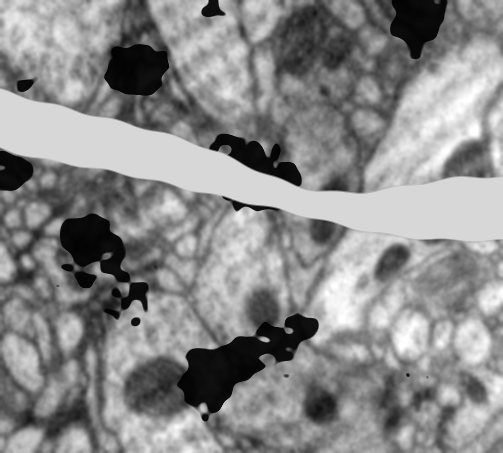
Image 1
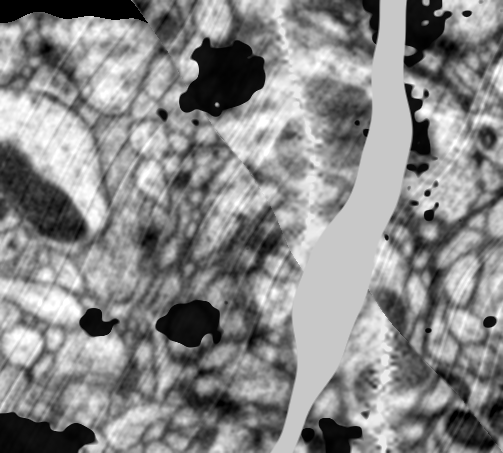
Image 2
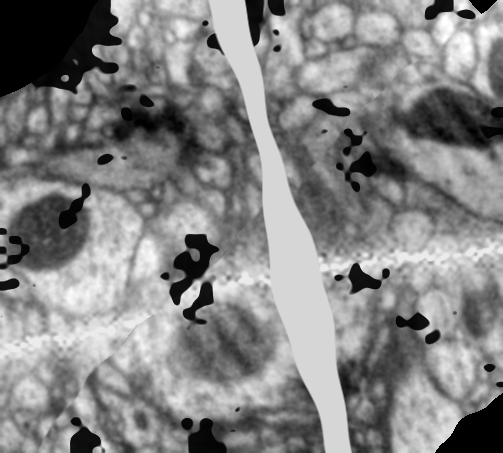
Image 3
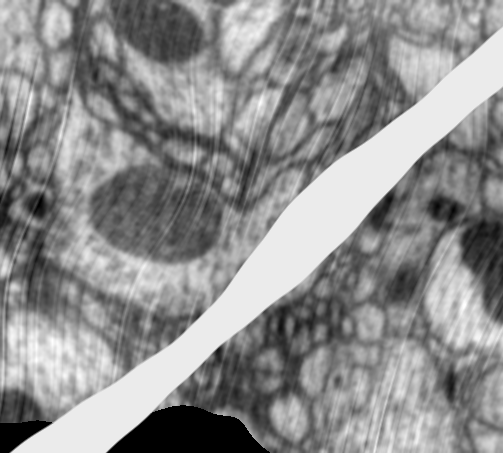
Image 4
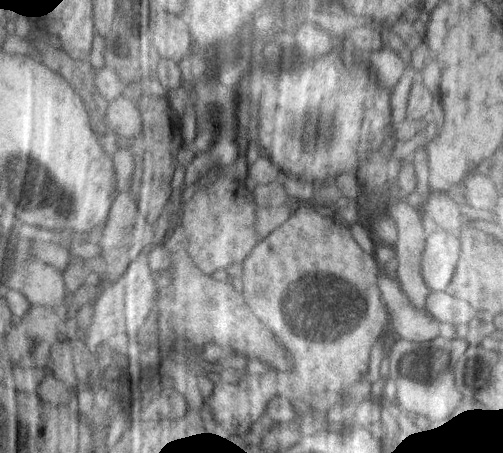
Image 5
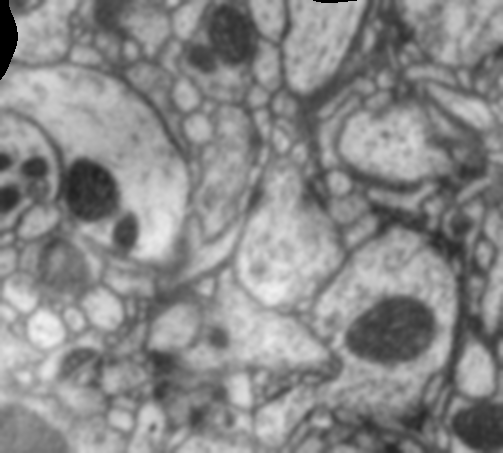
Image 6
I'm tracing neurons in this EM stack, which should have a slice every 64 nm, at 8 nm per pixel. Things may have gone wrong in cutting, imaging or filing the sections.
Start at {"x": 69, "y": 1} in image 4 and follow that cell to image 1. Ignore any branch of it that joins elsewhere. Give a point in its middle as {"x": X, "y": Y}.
{"x": 22, "y": 445}

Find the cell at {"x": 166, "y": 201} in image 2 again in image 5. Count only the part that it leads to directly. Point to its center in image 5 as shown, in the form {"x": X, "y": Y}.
{"x": 123, "y": 116}

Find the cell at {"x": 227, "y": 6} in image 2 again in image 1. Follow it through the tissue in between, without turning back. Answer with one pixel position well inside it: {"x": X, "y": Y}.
{"x": 259, "y": 9}

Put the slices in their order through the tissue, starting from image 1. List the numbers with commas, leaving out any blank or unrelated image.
1, 6, 5, 3, 2, 4

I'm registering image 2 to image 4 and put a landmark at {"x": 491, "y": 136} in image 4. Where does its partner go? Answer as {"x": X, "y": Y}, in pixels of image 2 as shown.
{"x": 69, "y": 319}

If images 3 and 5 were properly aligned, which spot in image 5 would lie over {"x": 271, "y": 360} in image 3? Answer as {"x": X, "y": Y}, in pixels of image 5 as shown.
{"x": 298, "y": 91}

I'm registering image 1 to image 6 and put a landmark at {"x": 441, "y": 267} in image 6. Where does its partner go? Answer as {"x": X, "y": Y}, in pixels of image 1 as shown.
{"x": 114, "y": 336}

